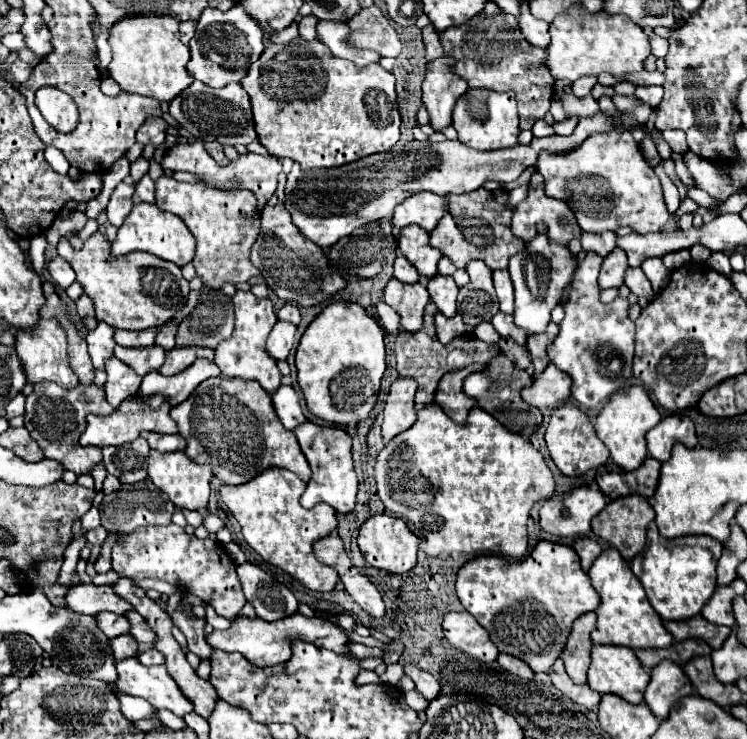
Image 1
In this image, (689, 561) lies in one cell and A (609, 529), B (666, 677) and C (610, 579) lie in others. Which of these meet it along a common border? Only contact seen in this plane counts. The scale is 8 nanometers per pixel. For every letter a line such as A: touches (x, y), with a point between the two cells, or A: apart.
A: touches (646, 540)
B: apart
C: touches (645, 592)

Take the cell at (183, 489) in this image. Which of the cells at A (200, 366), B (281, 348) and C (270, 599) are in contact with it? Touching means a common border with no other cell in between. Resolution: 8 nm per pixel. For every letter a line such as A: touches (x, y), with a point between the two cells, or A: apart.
A: apart
B: apart
C: apart

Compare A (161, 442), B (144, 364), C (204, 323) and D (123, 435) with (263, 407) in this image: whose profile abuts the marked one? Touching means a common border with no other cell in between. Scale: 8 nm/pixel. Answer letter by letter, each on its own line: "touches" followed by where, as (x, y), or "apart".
A: touches (185, 440)
B: apart
C: apart
D: touches (173, 420)

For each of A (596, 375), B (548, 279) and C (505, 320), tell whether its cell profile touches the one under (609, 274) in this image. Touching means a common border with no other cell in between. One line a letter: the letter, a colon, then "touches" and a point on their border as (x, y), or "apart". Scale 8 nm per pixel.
A: touches (598, 275)
B: apart
C: apart

